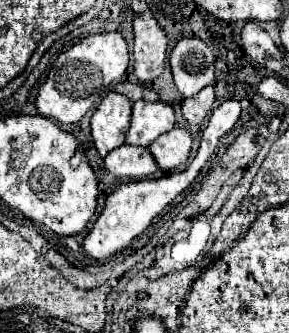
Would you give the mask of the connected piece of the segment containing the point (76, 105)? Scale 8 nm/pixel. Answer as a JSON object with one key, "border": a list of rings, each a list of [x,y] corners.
{"border":[[[113,31],[85,37],[83,41],[63,51],[49,69],[49,75],[45,83],[41,83],[35,99],[39,115],[55,119],[57,123],[77,123],[89,109],[99,103],[99,97],[103,99],[111,91],[111,87],[121,81],[127,71],[127,65],[129,51],[121,33]]]}

